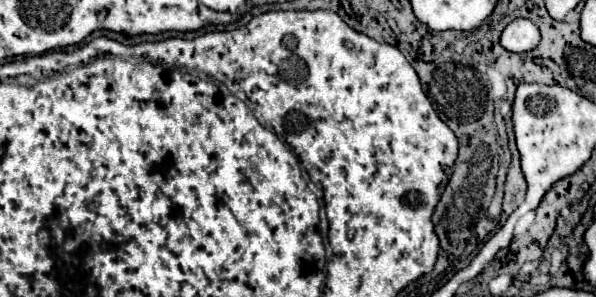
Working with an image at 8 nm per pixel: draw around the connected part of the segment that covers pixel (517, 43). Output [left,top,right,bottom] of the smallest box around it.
[500,19,540,53]

